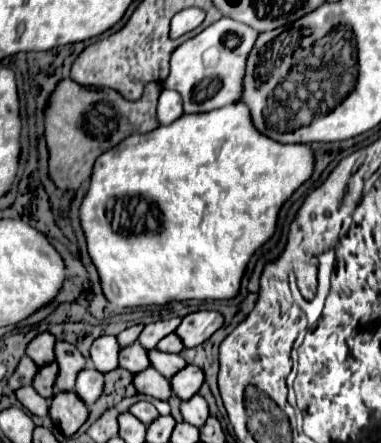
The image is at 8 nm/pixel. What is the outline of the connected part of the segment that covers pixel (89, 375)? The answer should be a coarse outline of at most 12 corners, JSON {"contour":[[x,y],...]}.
{"contour":[[83,368],[75,394],[91,406],[103,392],[103,374]]}

